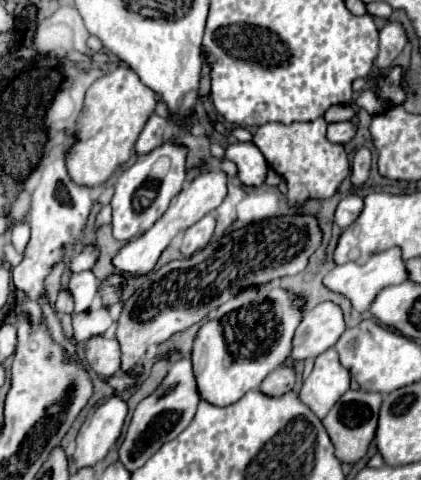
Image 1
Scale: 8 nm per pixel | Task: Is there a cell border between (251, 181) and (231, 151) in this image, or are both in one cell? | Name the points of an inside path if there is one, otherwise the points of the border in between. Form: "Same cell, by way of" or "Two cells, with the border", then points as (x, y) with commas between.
Same cell, by way of (250, 178)

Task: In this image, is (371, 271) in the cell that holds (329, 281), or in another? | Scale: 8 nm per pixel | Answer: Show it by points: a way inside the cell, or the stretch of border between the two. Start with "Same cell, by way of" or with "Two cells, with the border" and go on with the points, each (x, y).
Same cell, by way of (353, 273)

